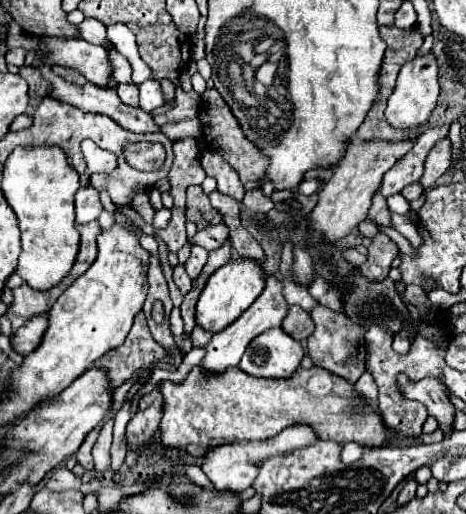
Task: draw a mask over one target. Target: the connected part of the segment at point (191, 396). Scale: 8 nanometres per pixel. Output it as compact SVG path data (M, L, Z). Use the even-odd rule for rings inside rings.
M196 367L182 385L170 381L160 383L164 395L162 441L166 447L184 449L192 457L204 457L210 449L236 441L266 441L276 437L290 425L310 425L318 439L336 443L358 443L362 447L390 445L390 429L386 429L380 409L370 405L348 381L326 369L298 367L294 377L286 381L266 381L246 377L238 367L224 375L202 377Z

